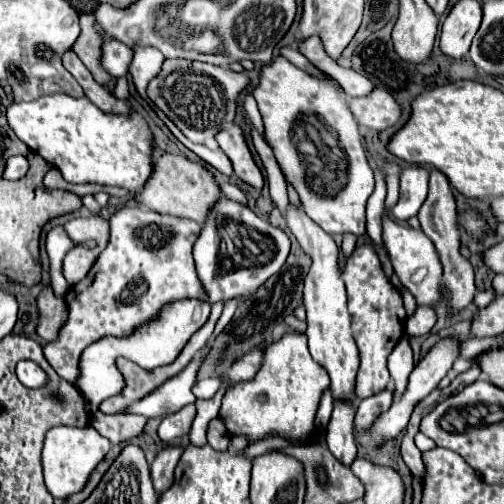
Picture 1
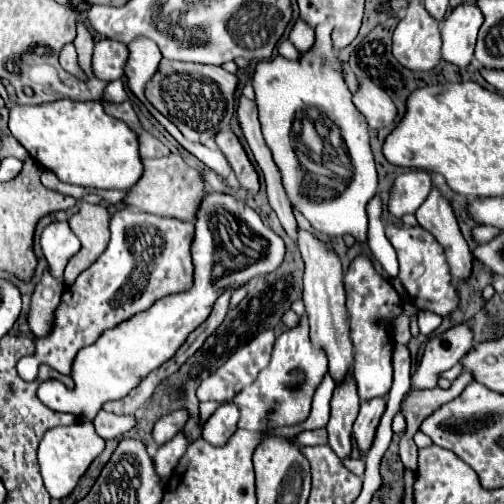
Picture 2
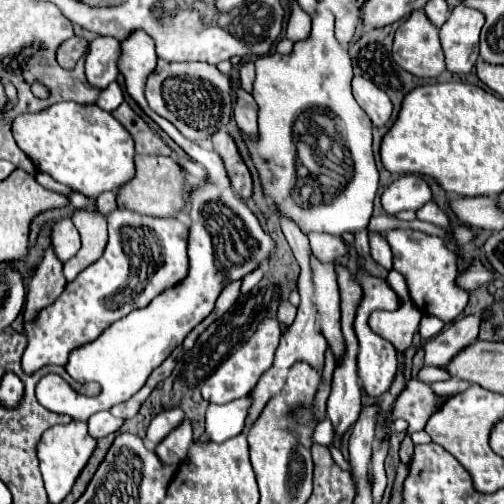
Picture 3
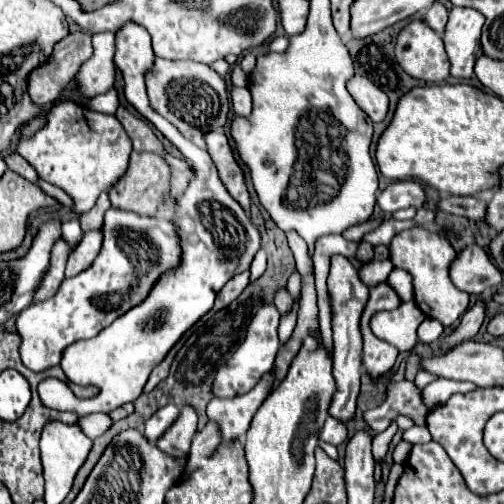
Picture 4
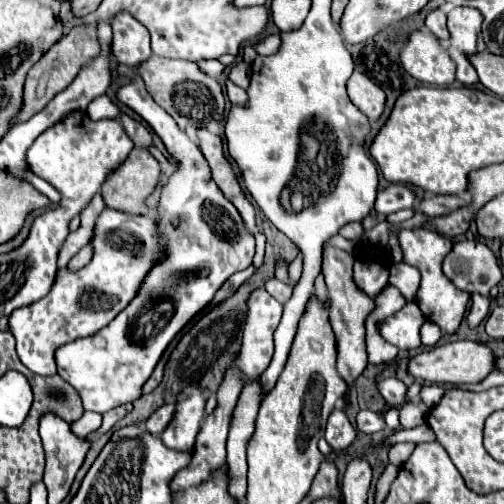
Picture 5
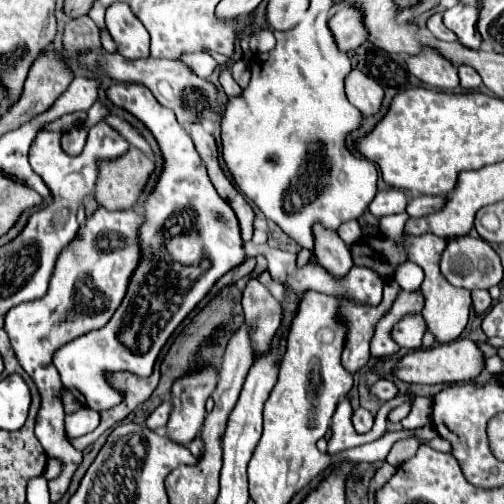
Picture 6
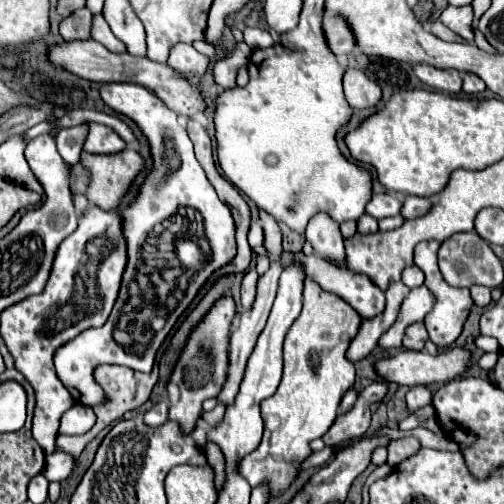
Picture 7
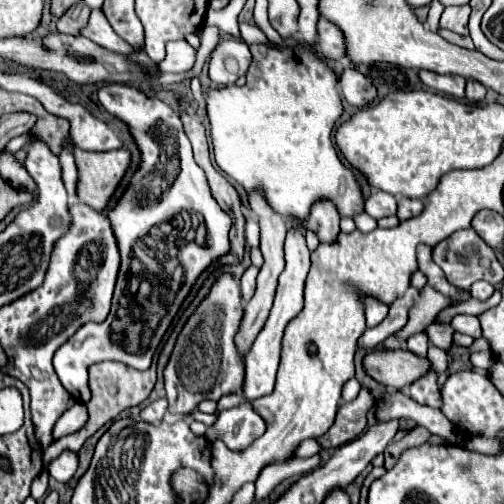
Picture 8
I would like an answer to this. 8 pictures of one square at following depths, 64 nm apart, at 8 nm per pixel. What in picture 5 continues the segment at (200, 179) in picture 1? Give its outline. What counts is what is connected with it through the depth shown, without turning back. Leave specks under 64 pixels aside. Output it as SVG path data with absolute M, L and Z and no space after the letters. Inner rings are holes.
M134 148L128 158L102 184L104 204L122 212L146 212L146 198L158 188L160 166L144 148Z

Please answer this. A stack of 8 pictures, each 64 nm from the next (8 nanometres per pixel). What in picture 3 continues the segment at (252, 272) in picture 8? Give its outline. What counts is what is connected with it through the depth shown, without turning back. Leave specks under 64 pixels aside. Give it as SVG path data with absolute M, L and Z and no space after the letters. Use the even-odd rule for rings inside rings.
M270 316L270 318L260 320L260 328L256 328L256 332L252 334L252 338L250 338L238 352L234 352L234 354L204 382L204 388L202 388L204 400L214 402L214 404L226 404L226 402L230 402L230 400L236 400L236 398L242 398L242 396L250 394L252 388L256 386L256 382L260 380L260 376L272 366L274 352L276 352L276 348L278 348L280 336L282 336L282 330L280 330L280 322L278 322L276 316Z

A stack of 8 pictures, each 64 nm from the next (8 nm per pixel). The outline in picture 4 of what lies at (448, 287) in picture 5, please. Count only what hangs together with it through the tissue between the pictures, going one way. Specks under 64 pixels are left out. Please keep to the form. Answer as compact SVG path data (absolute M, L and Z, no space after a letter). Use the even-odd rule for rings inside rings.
M410 228L400 234L396 234L390 242L390 252L392 252L392 264L396 268L402 268L412 274L414 278L414 300L418 308L428 316L438 320L444 328L450 328L458 322L458 318L466 312L470 296L462 290L458 290L450 276L448 276L448 266L456 258L456 250L452 244L434 232L428 232L424 228Z

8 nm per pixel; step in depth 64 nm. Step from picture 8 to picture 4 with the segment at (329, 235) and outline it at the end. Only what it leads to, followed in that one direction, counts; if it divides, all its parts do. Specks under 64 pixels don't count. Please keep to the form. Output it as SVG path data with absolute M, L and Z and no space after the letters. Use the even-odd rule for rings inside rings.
M332 256L330 258L330 274L328 274L328 290L332 300L332 336L334 336L334 380L336 380L336 394L330 404L330 414L342 422L348 422L356 412L356 398L360 390L360 352L362 352L362 340L360 340L360 316L364 310L364 304L368 302L368 288L360 282L356 268L346 256Z

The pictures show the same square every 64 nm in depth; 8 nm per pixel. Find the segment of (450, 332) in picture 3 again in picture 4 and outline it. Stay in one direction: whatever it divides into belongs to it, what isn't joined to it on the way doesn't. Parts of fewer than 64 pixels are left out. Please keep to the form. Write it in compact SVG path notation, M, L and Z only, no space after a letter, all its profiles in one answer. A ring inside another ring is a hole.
M478 300L460 320L460 326L442 342L440 350L446 350L446 348L452 348L464 340L470 340L472 336L476 336L476 332L480 330L482 326L482 320L484 320L484 314L486 314L486 304L482 300Z

